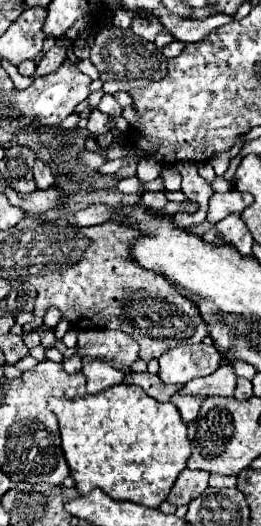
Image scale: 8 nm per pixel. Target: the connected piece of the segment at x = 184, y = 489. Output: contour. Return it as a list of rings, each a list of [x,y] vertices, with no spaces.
[[[186,468],[174,482],[170,494],[168,494],[168,502],[174,506],[182,506],[182,504],[190,504],[194,498],[198,498],[206,488],[208,488],[208,478],[210,474],[204,470],[190,470]]]

